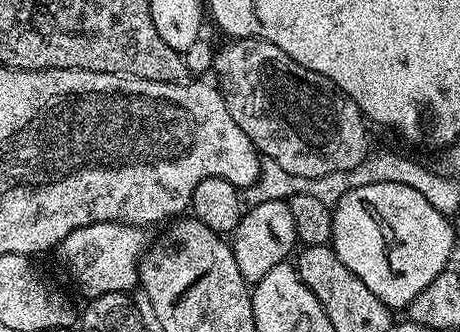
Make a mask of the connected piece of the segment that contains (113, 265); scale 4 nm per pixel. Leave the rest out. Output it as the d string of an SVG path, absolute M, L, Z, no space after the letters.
M92 223L83 225L67 237L55 249L61 258L67 274L73 283L85 294L86 300L99 297L103 293L129 293L139 283L141 257L150 246L146 228L132 227L129 223Z

